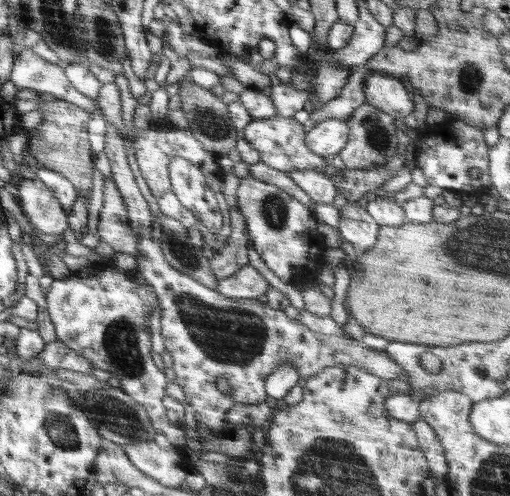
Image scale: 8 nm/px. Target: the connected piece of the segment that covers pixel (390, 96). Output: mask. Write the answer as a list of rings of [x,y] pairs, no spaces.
[[[372,72],[363,82],[366,104],[380,109],[394,119],[404,119],[414,110],[404,85],[391,76]]]

